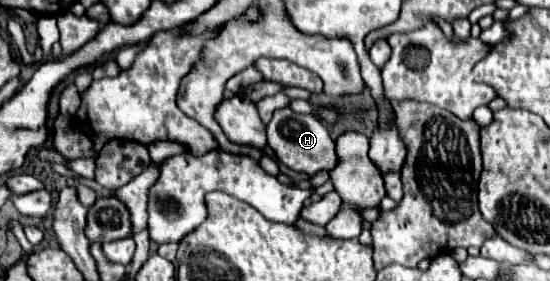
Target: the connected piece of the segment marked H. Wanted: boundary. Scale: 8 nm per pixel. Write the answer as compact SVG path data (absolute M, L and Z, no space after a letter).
M291 108L275 110L267 124L267 146L275 152L277 160L291 170L307 172L309 176L317 174L319 170L331 170L337 164L335 142L329 136L327 126L315 118L313 114L299 114Z

